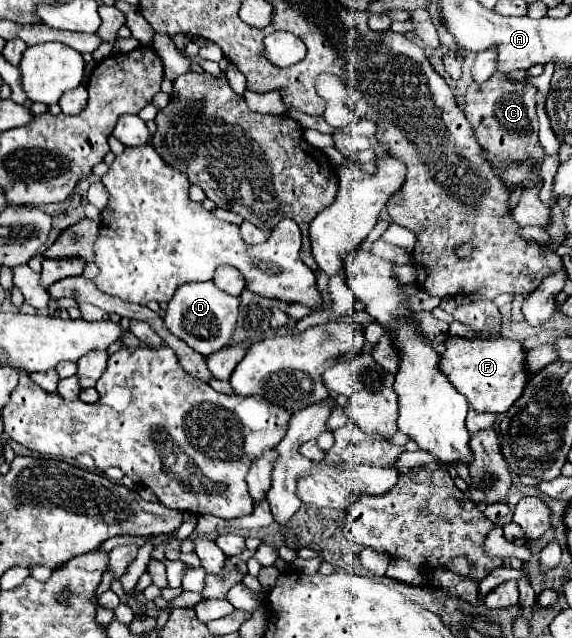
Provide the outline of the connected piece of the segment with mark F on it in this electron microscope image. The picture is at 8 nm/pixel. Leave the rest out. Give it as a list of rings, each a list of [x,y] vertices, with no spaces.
[[[451,337],[447,341],[447,349],[441,355],[441,371],[449,377],[449,381],[463,393],[469,405],[479,411],[491,413],[505,413],[523,393],[525,385],[529,383],[529,369],[525,365],[527,353],[513,339],[465,339],[465,337]]]

